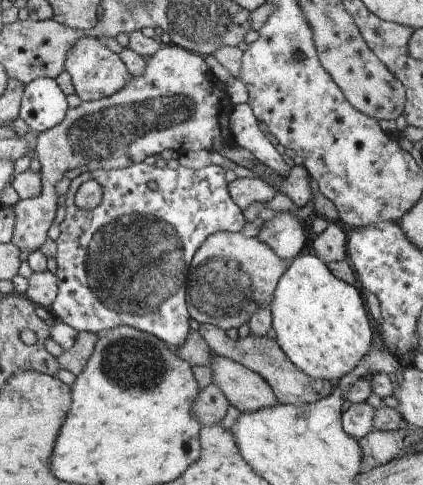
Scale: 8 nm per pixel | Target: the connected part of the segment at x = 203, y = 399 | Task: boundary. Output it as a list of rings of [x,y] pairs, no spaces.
[[[216,384],[206,386],[192,402],[191,414],[202,426],[221,424],[231,403]]]

